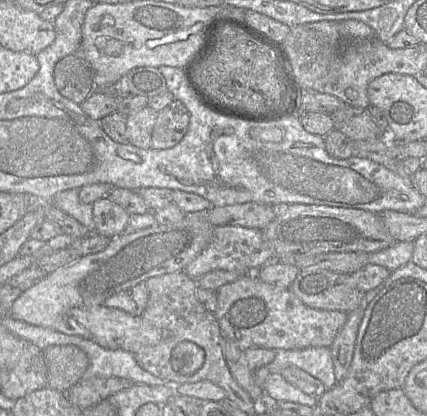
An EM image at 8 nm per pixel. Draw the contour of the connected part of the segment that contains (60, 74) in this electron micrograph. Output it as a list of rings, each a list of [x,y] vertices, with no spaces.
[[[68,55],[54,68],[54,82],[60,94],[81,104],[94,91],[93,71],[81,55]]]

